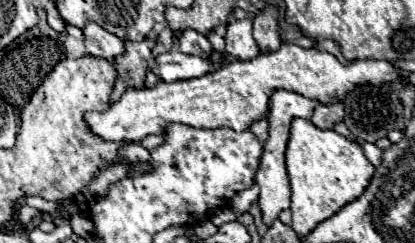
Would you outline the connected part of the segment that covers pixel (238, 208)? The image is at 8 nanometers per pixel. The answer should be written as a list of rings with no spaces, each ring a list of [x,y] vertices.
[[[252,184],[248,190],[242,190],[240,194],[236,194],[232,200],[230,200],[230,208],[232,208],[232,212],[234,214],[244,214],[248,208],[250,208],[250,204],[254,202],[254,200],[258,200],[258,186],[256,184]]]

